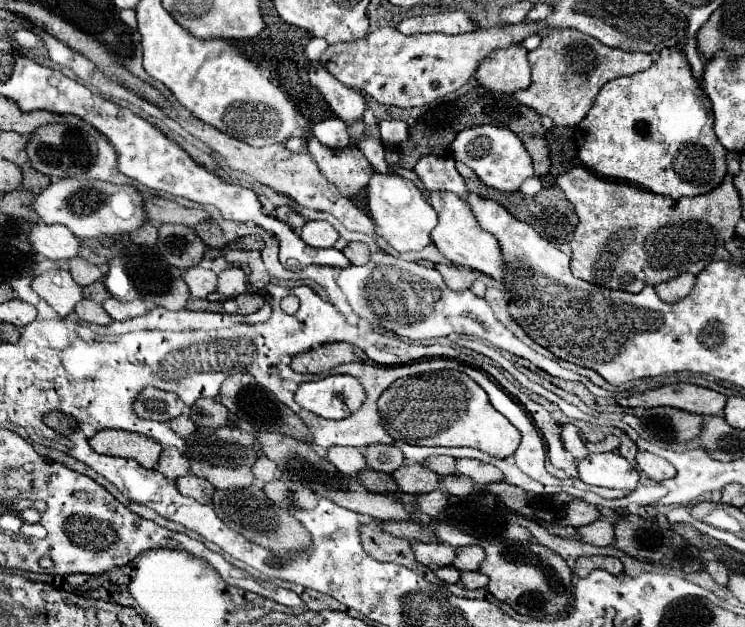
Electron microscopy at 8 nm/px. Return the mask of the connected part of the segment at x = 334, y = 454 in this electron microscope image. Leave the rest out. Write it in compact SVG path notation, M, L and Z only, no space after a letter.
M328 447L326 459L344 475L356 477L360 469L366 467L364 457L358 447Z

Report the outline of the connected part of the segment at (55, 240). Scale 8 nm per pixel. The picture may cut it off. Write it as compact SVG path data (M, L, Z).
M34 223L28 235L36 255L46 259L72 259L78 257L80 241L64 225Z

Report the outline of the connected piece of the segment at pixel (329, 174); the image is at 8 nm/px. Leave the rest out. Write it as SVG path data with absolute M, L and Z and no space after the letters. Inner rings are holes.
M312 137L308 139L308 151L324 179L332 183L346 199L356 197L360 189L368 185L368 179L374 173L358 147L328 149L316 137Z

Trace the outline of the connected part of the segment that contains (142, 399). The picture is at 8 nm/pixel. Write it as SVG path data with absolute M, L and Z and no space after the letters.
M146 387L132 405L134 413L142 419L152 421L170 421L184 411L184 403L176 393L160 391L154 387Z

